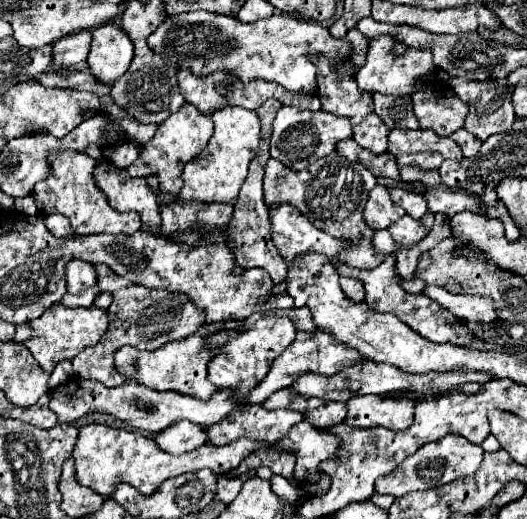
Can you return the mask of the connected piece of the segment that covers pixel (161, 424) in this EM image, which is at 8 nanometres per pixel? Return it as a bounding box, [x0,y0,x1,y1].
[49,378,243,432]

